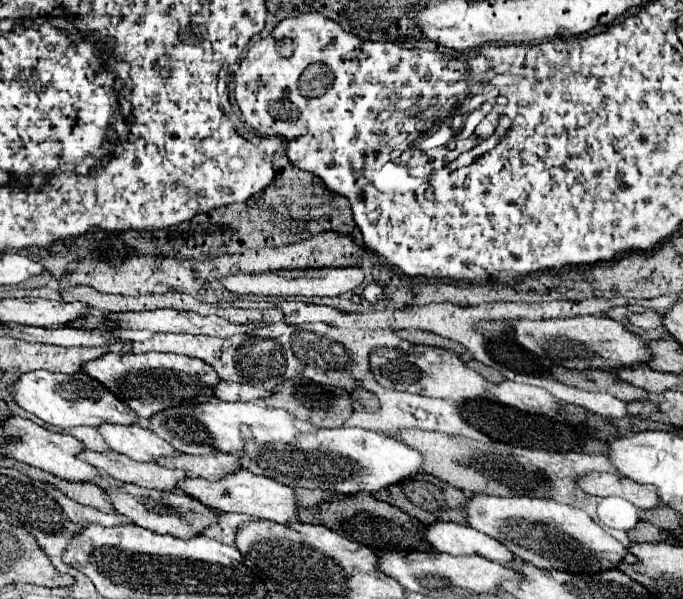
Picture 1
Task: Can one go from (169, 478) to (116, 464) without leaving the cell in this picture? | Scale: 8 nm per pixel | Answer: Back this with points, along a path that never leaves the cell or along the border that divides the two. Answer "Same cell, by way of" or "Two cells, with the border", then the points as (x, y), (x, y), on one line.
Same cell, by way of (143, 471)

